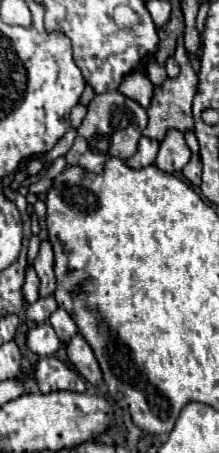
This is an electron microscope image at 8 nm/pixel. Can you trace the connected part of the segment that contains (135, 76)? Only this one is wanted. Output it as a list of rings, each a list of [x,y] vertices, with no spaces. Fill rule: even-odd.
[[[131,73],[125,77],[125,81],[121,83],[121,93],[127,95],[129,99],[137,101],[143,109],[149,107],[151,103],[151,93],[153,93],[153,85],[147,79],[145,73]]]

